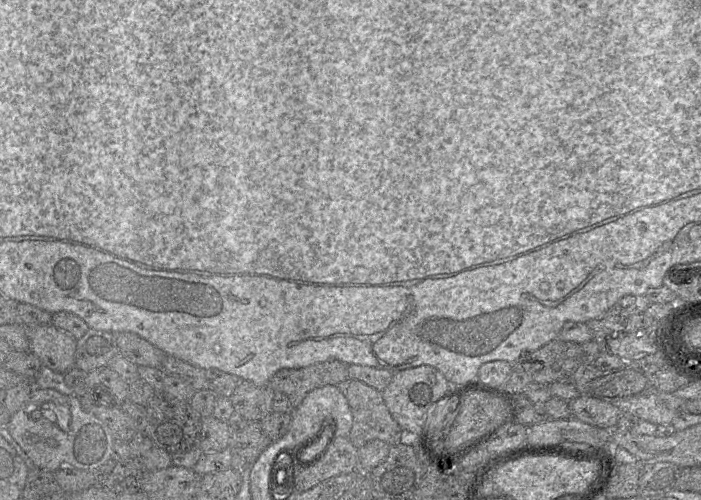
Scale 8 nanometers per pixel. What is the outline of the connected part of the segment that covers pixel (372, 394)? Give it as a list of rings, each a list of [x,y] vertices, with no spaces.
[[[351,378],[346,379],[337,386],[347,398],[351,408],[352,427],[348,438],[355,447],[360,448],[371,440],[382,440],[389,445],[394,445],[406,439],[404,431],[394,420],[384,402],[382,391]]]

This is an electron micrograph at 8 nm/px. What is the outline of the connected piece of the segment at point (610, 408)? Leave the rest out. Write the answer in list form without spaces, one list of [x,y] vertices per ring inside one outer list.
[[[579,395],[569,402],[571,417],[601,429],[614,429],[621,411],[613,404],[600,399]]]

